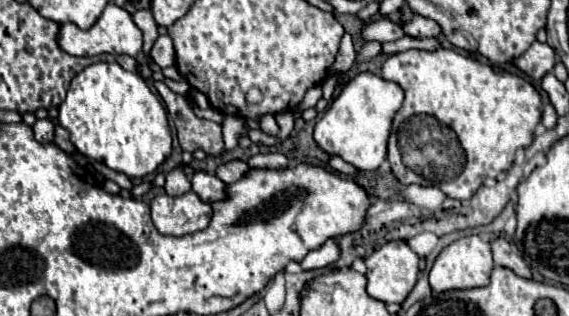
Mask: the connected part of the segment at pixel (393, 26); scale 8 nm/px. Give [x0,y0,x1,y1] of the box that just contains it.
[362,17,406,43]

